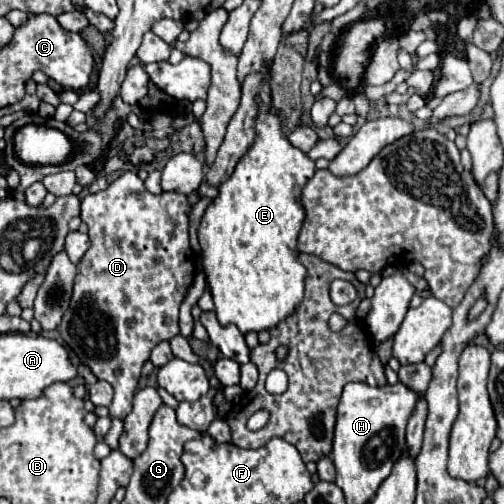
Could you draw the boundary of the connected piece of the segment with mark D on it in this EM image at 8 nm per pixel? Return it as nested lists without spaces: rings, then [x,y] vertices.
[[[135,172],[121,174],[107,190],[89,194],[81,200],[81,220],[89,226],[91,246],[77,264],[73,298],[59,324],[59,332],[79,360],[87,364],[99,380],[107,380],[115,388],[115,398],[109,406],[111,418],[125,420],[131,412],[131,400],[139,384],[141,368],[145,360],[149,360],[151,350],[159,342],[169,342],[179,334],[179,306],[195,274],[187,234],[187,212],[191,212],[191,204],[185,194],[151,194]]]

